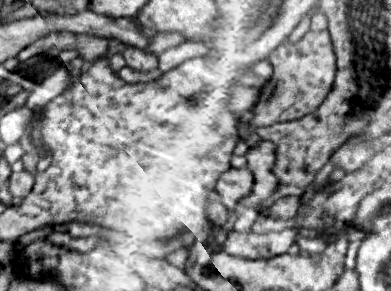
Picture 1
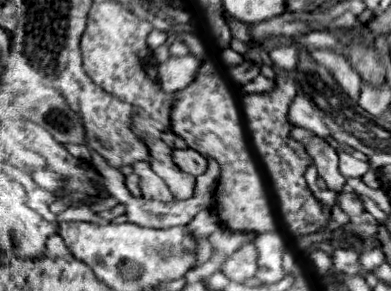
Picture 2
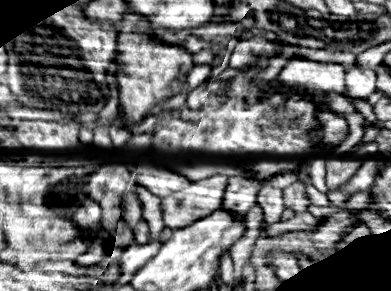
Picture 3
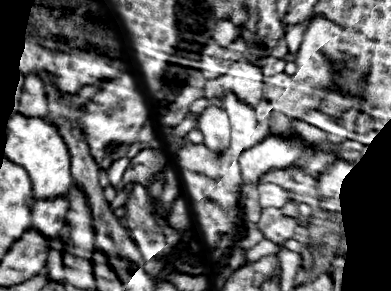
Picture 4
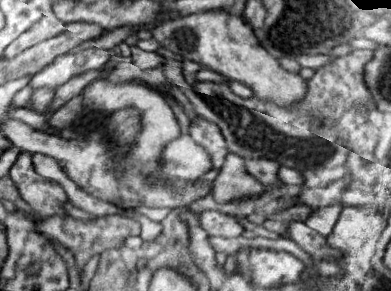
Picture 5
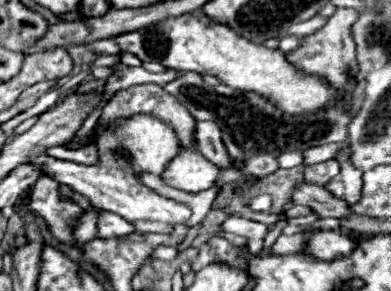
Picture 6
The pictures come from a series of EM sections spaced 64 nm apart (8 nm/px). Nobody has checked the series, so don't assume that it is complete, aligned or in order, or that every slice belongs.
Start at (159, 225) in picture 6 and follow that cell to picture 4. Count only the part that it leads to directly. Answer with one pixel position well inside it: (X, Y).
(271, 197)

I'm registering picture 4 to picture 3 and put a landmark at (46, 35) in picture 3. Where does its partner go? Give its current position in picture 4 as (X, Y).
(40, 34)

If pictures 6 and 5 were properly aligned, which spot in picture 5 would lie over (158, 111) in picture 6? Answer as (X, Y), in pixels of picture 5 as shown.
(153, 89)

